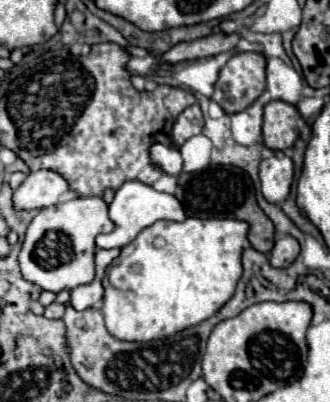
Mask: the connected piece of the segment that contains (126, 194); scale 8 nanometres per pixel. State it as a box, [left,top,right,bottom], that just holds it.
[96,181,186,249]

